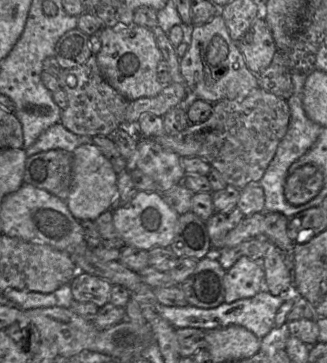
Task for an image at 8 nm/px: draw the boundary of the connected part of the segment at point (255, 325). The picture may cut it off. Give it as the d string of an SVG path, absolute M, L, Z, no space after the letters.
M263 288L250 298L238 299L232 303L221 303L215 308L200 308L187 304L185 306L173 307L161 305L160 313L175 328L199 328L204 330L223 328L230 325L238 325L252 332L261 339L275 326L274 319L280 305L286 296L274 296Z

